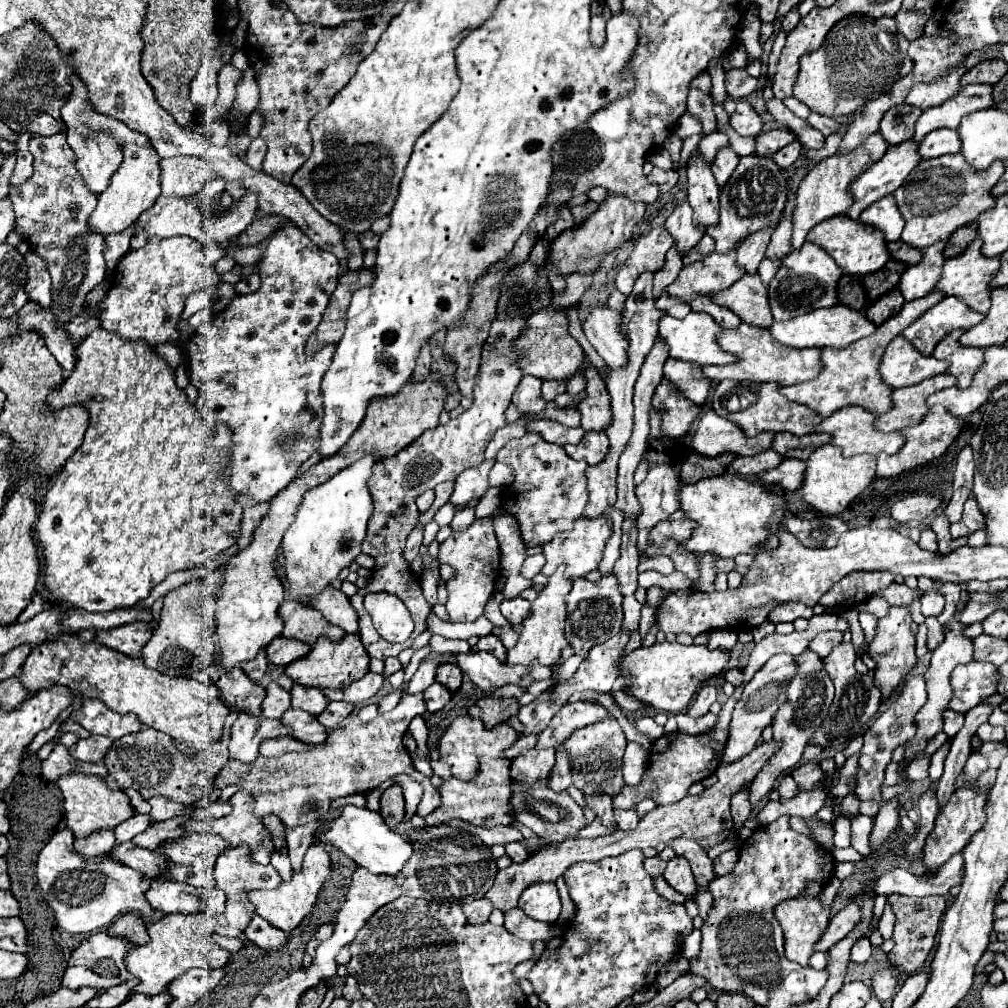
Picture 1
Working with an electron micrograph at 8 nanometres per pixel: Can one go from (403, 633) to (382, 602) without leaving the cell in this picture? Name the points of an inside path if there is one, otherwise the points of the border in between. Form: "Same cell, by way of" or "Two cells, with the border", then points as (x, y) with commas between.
Same cell, by way of (389, 621)

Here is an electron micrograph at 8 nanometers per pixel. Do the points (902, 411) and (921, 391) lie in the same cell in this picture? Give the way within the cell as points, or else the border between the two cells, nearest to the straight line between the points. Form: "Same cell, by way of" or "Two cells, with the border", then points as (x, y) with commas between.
Same cell, by way of (912, 402)

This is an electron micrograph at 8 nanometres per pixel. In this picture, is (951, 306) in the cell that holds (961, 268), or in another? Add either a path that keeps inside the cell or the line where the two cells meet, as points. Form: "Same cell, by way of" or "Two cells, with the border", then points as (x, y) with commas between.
Two cells, with the border (946, 296), (960, 297), (966, 304), (968, 304), (968, 306), (971, 309), (974, 309), (979, 313), (985, 314)

